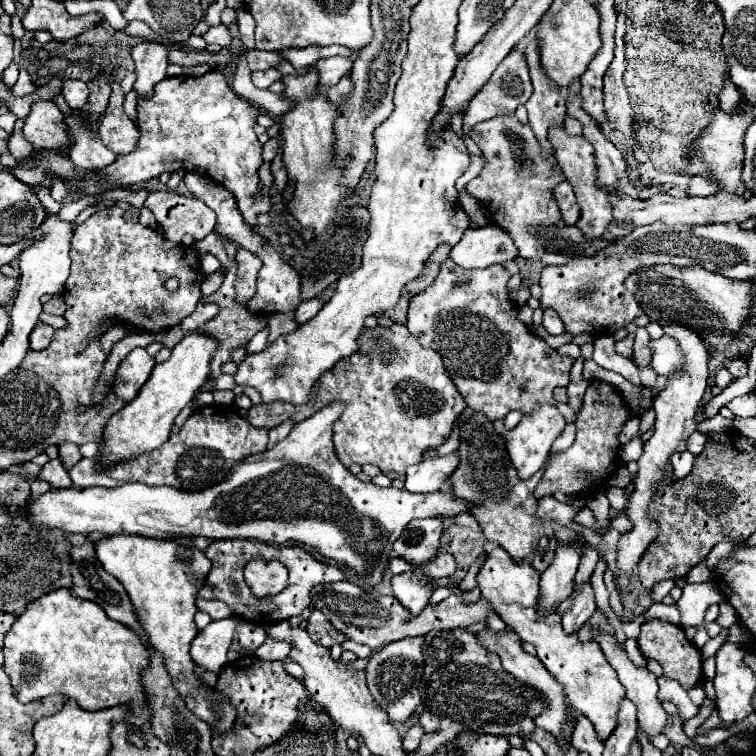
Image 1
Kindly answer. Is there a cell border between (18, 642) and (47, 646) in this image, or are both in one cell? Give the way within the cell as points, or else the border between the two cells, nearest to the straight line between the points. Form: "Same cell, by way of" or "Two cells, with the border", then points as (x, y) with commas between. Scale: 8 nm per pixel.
Same cell, by way of (32, 647)

